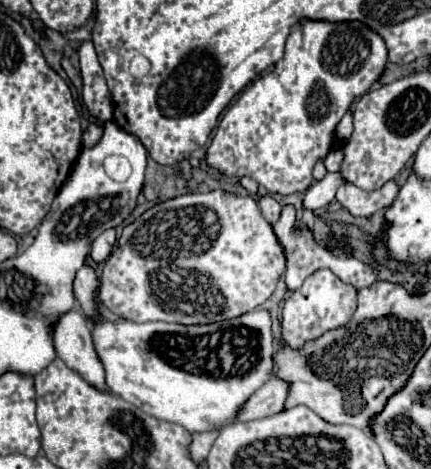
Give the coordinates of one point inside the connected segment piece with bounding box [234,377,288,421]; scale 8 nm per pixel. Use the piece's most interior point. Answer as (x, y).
(268, 400)

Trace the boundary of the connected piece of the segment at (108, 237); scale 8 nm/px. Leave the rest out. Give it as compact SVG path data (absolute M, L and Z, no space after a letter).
M114 229L104 231L104 233L92 243L92 251L90 251L92 261L94 261L94 263L102 263L102 261L106 261L106 259L110 257L114 245L116 245L116 233L114 233Z

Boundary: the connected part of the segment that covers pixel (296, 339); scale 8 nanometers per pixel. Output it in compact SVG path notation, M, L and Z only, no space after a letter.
M320 269L312 273L300 289L296 289L282 309L282 339L290 347L302 347L302 343L320 337L322 333L342 327L348 323L352 313L356 311L356 289L352 285L342 283L328 269Z

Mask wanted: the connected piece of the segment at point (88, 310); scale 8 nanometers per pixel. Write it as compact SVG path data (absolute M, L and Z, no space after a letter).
M84 265L74 277L74 297L78 299L82 311L86 315L92 315L94 319L98 319L96 309L94 309L94 291L96 291L96 287L98 287L98 279L96 279L94 269Z

